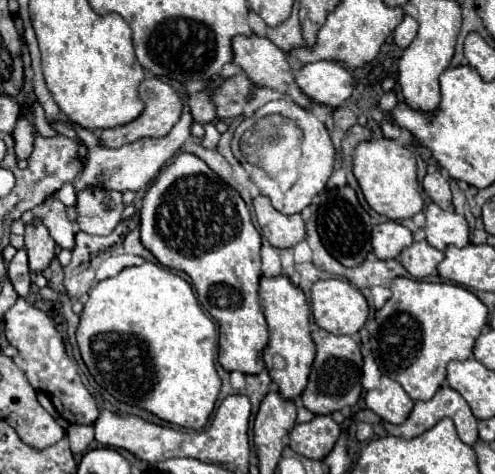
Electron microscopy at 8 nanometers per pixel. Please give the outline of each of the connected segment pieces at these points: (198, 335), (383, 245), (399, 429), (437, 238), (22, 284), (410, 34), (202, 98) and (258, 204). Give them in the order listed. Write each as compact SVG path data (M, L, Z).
M144 262L142 266L124 268L118 276L98 282L88 292L88 302L84 304L76 330L76 342L94 380L116 400L130 406L136 404L164 422L202 430L220 394L220 378L215 368L217 335L215 323L202 312L190 284L158 264Z
M382 222L372 230L372 250L380 260L398 258L402 248L412 244L412 232L398 222Z
M442 384L432 400L416 402L414 410L410 412L404 424L400 426L386 424L386 430L392 436L416 438L422 432L430 430L442 418L452 418L458 436L464 444L472 446L478 440L478 420L474 418L468 402L464 402L464 398L448 384Z
M430 202L428 208L424 210L426 214L426 240L430 246L438 248L438 250L446 250L446 246L456 246L456 248L464 248L468 244L468 222L464 216L450 212L450 210L442 210L438 204Z
M24 248L18 250L16 256L12 258L12 262L8 264L8 274L6 276L12 280L18 296L26 298L28 292L30 292L30 276L28 276L28 256L26 256Z
M404 16L404 20L394 30L394 42L400 48L408 48L408 44L414 40L416 34L418 34L418 22L412 16Z
M202 90L202 92L192 94L192 96L190 96L190 100L188 100L188 104L190 104L190 112L192 112L192 116L194 116L194 122L208 124L208 122L216 120L214 104L210 102L208 90Z
M266 196L254 198L254 212L262 234L274 248L294 248L306 238L306 226L300 214L280 214Z

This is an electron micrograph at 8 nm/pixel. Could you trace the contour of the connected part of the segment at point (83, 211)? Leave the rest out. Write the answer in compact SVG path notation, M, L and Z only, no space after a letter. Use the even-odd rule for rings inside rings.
M88 186L78 192L78 224L82 232L106 236L120 222L124 204L122 194L114 190L102 190L96 186Z

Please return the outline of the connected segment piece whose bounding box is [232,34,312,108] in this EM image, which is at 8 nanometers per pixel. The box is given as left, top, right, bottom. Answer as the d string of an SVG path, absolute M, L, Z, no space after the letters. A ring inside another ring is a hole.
M242 34L234 36L232 38L232 54L234 54L232 62L236 66L240 66L244 70L244 74L256 86L266 86L266 88L272 88L272 90L278 90L278 92L286 92L286 94L292 96L292 100L296 104L300 104L304 108L312 106L310 98L306 98L300 92L300 88L296 86L296 82L294 82L294 72L292 72L292 68L288 64L288 56L276 44L272 44L266 36L256 36L256 34L252 34L252 36L242 36Z

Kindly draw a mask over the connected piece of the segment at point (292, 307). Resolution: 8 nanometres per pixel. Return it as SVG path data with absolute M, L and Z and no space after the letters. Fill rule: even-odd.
M276 276L276 278L260 278L260 304L262 312L268 322L270 330L270 340L262 352L266 370L272 378L272 382L278 386L278 392L284 400L296 400L306 384L308 384L308 374L314 362L314 342L310 338L310 312L308 312L308 302L304 292L290 282L286 276ZM282 358L284 366L276 366L274 360Z

